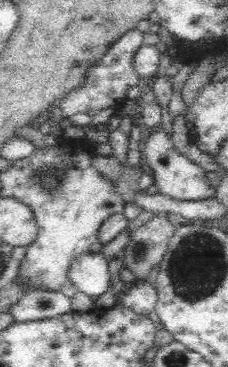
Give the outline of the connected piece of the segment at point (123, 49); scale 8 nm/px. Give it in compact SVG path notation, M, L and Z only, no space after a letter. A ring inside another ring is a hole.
M138 29L129 30L106 50L106 53L87 71L87 82L79 88L67 94L61 102L61 111L66 120L72 119L75 115L87 115L89 118L96 116L101 111L112 109L114 114L121 109L127 98L128 91L133 88L143 89L148 84L137 74L134 67L134 54L144 44L144 33Z

